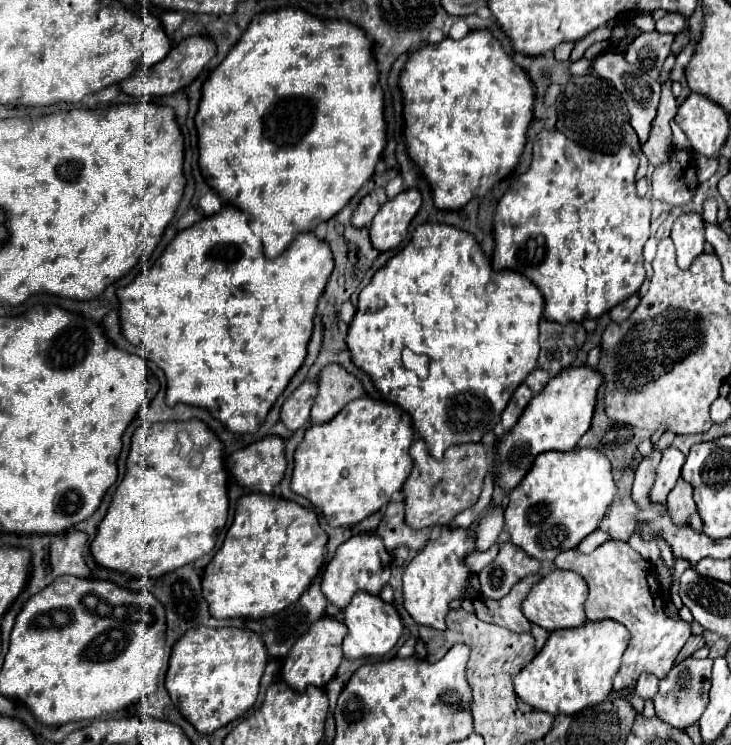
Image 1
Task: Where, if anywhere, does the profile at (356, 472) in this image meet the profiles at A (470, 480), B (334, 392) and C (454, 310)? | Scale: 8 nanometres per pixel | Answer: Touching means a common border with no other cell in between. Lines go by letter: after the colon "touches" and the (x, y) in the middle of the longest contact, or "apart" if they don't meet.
A: touches (412, 462)
B: touches (338, 411)
C: touches (404, 410)

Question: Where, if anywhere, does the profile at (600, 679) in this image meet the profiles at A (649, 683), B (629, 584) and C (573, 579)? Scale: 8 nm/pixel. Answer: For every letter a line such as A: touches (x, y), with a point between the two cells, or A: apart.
A: apart
B: touches (626, 647)
C: touches (568, 627)

